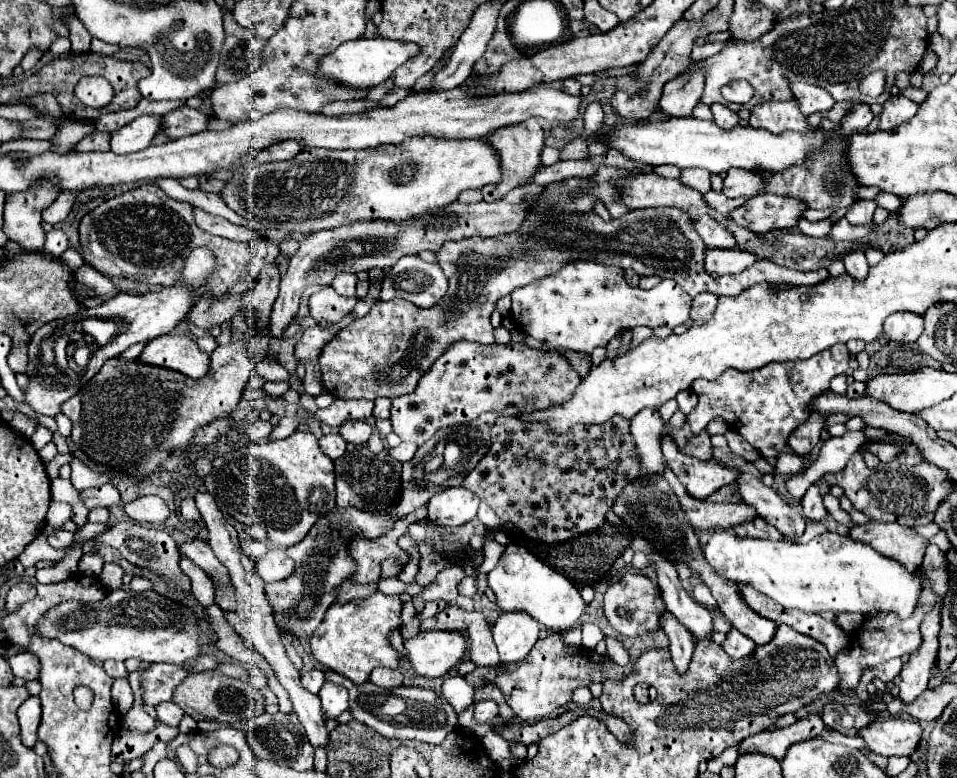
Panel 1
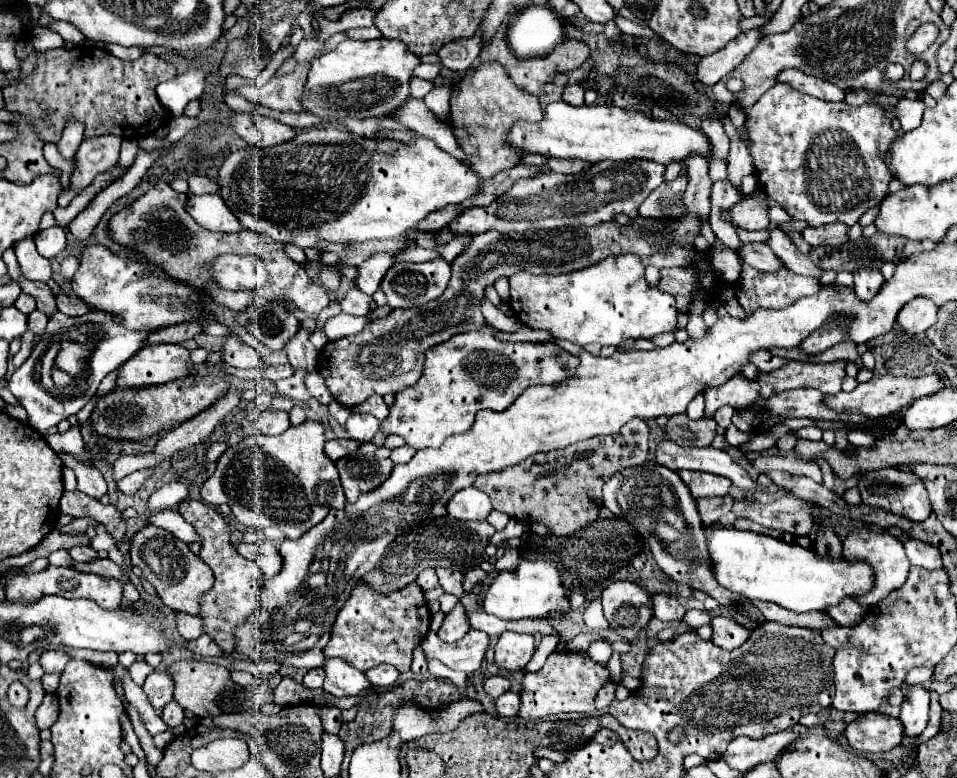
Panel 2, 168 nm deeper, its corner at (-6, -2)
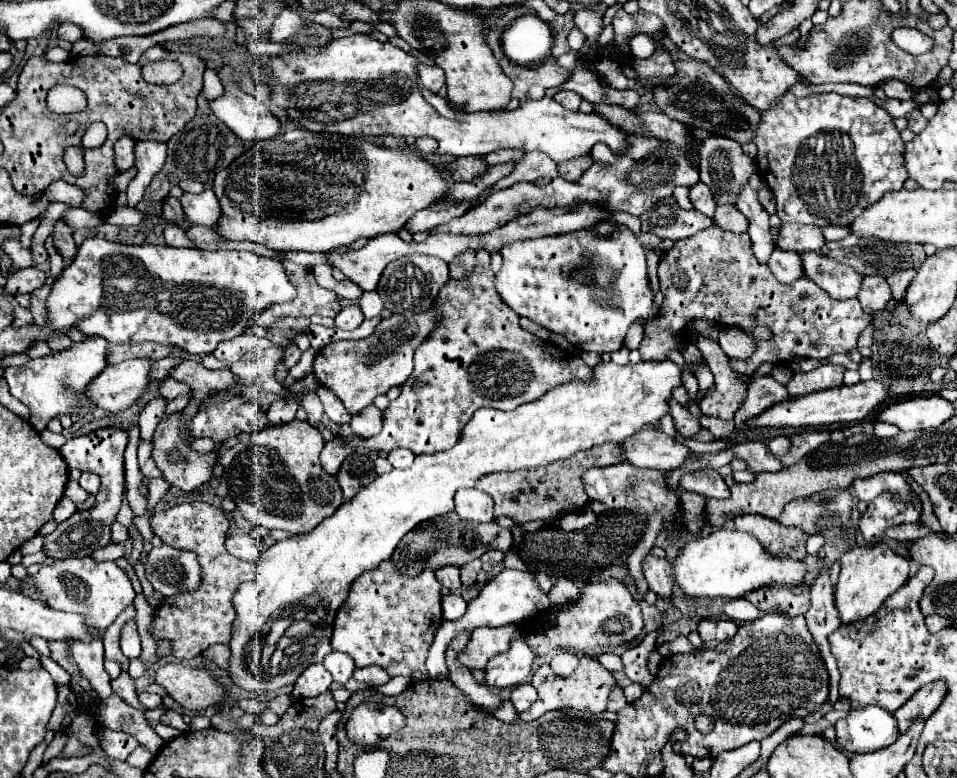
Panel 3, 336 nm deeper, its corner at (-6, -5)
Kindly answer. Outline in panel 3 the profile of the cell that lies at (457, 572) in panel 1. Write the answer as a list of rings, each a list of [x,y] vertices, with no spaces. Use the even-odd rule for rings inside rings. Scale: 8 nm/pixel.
[[[448,565],[448,567],[440,567],[436,571],[436,579],[438,583],[448,589],[448,591],[458,591],[460,589],[460,569],[454,567],[454,565]]]

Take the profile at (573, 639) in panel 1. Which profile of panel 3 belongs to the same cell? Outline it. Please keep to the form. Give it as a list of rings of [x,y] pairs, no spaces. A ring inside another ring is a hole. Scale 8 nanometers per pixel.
[[[448,593],[442,599],[442,609],[444,609],[444,619],[456,621],[456,619],[460,619],[464,615],[466,601],[460,595],[456,595],[456,593]]]

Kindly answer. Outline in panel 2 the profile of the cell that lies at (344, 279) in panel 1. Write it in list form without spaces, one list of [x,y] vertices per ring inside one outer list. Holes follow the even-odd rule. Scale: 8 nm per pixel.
[[[356,286],[352,290],[348,290],[348,294],[340,300],[342,312],[346,314],[354,314],[354,316],[366,316],[368,314],[368,304],[370,304],[372,296],[362,294]]]

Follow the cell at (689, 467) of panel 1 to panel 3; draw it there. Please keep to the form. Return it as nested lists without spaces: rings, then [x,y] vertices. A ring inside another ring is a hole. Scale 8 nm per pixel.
[[[700,469],[700,471],[686,473],[680,479],[680,487],[686,489],[686,491],[694,491],[694,493],[706,497],[706,499],[708,497],[712,497],[712,499],[730,497],[730,491],[728,491],[724,479],[716,471],[710,471],[710,469]]]

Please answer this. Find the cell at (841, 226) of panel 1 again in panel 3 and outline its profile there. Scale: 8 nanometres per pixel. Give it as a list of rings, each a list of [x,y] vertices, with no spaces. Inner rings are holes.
[[[782,225],[778,229],[776,247],[782,251],[820,251],[826,239],[822,231],[814,225]]]

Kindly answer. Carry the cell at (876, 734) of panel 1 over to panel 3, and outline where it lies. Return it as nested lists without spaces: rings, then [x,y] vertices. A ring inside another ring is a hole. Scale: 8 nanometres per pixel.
[[[882,707],[852,709],[836,725],[836,743],[848,753],[872,753],[898,739],[898,723]]]

